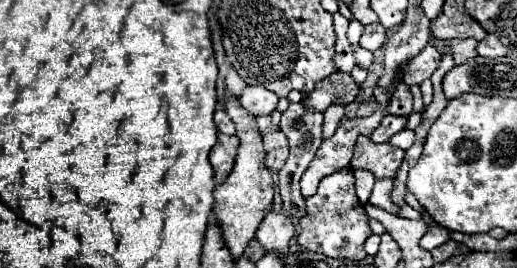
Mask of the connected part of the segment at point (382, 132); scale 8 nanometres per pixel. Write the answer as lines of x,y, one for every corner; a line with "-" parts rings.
387,114
387,116
383,118
383,122
375,128
375,132
369,136
371,142
375,142
375,144
387,142
393,134
397,134
397,132
401,132
401,130
405,128
405,120
407,120
407,118
395,118
395,116

